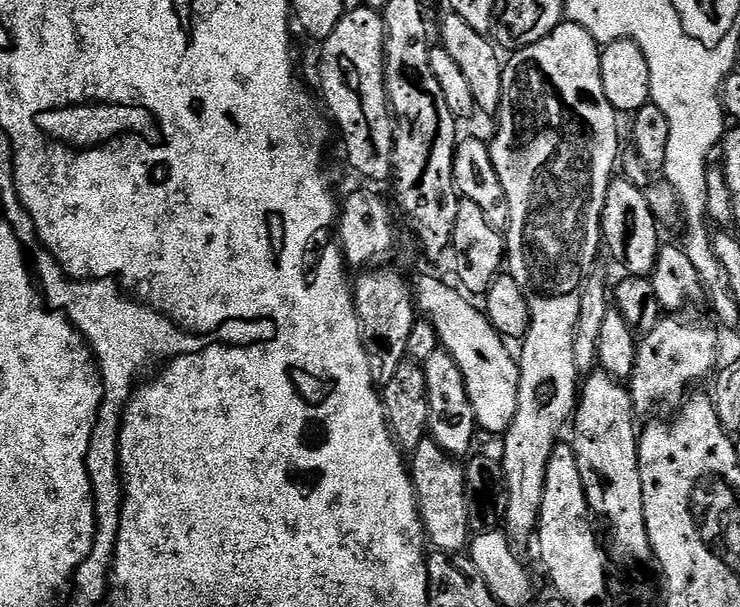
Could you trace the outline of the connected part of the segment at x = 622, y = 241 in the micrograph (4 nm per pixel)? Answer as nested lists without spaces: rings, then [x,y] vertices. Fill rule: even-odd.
[[[613,179],[606,194],[606,206],[602,214],[602,240],[608,248],[624,263],[624,272],[630,276],[651,277],[662,247],[661,229],[656,215],[650,210],[644,188],[632,180]]]

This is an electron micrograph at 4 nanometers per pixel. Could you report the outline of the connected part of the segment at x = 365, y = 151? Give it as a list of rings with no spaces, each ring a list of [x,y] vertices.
[[[361,6],[345,11],[338,30],[323,41],[320,52],[320,88],[344,131],[348,160],[368,180],[393,175],[392,153],[396,150],[394,113],[388,99],[384,71],[384,17],[377,9]]]

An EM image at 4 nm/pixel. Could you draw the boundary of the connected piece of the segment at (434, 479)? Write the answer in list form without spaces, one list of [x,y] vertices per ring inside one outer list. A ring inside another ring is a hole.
[[[426,438],[417,446],[416,451],[411,453],[410,475],[416,490],[416,499],[420,501],[420,516],[424,522],[426,536],[432,539],[432,548],[441,552],[463,553],[474,536],[471,522],[473,509],[468,506],[470,489],[467,484],[465,465],[457,457],[450,455],[436,439]]]

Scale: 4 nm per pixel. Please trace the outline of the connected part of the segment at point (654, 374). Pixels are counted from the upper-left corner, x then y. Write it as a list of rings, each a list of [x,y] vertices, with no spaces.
[[[676,314],[662,318],[658,326],[654,326],[654,330],[647,332],[639,341],[636,365],[630,377],[632,402],[637,413],[652,412],[663,404],[679,405],[691,384],[706,379],[708,375],[711,377],[717,371],[716,347],[720,340],[715,330],[704,324],[691,324],[688,320],[680,319],[684,318]]]

